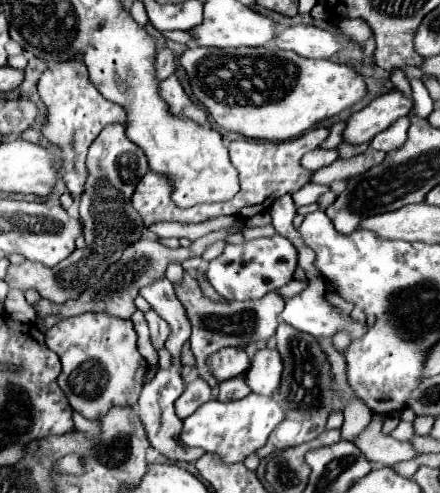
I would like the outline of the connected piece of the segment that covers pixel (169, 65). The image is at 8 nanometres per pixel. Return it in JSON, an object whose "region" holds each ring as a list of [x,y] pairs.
{"region":[[[169,48],[159,50],[157,58],[155,58],[155,68],[157,68],[157,78],[159,80],[165,80],[167,76],[171,76],[175,72],[175,68],[177,68],[173,50],[169,50]]]}

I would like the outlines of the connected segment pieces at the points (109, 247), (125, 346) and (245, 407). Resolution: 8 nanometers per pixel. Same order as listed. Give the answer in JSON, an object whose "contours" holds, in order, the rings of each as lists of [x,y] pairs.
{"contours":[[[[109,124],[109,128],[105,128],[97,140],[91,144],[89,154],[87,154],[87,170],[89,170],[89,178],[87,178],[87,190],[81,196],[81,214],[79,220],[83,224],[83,236],[85,236],[85,250],[73,250],[63,262],[59,262],[53,268],[45,268],[37,262],[23,262],[19,266],[9,266],[5,282],[9,284],[9,288],[13,290],[21,290],[27,292],[31,288],[35,288],[41,298],[51,300],[55,304],[63,304],[67,300],[75,300],[85,288],[95,286],[101,276],[109,270],[109,266],[113,266],[121,256],[123,250],[129,244],[135,244],[137,240],[141,240],[145,224],[141,224],[141,214],[133,208],[131,204],[131,196],[133,196],[133,188],[137,188],[137,180],[141,180],[141,176],[145,176],[145,172],[149,172],[147,166],[147,158],[141,152],[141,148],[137,148],[127,136],[125,136],[125,124]]],[[[87,312],[61,320],[45,334],[45,338],[47,346],[63,364],[57,384],[65,392],[69,406],[83,418],[99,420],[113,406],[137,404],[149,364],[137,352],[137,334],[131,320],[109,316],[105,312]]],[[[251,392],[249,396],[231,402],[209,400],[183,420],[183,444],[189,448],[201,448],[205,454],[221,458],[223,464],[237,464],[245,462],[247,456],[265,446],[269,434],[281,424],[281,420],[285,420],[285,412],[271,396],[255,396],[255,392]]]]}

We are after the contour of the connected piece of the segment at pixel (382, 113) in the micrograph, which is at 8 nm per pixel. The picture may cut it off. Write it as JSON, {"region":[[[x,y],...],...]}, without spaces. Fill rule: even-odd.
{"region":[[[399,90],[387,92],[349,118],[347,128],[343,132],[343,140],[351,144],[373,140],[373,136],[387,130],[399,118],[407,116],[411,108],[413,102],[407,96],[403,96]]]}

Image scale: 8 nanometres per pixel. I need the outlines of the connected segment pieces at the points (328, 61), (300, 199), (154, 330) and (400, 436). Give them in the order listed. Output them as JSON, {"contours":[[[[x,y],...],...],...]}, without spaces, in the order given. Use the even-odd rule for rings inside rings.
{"contours":[[[[273,44],[261,48],[189,48],[179,64],[187,70],[191,78],[191,88],[195,98],[209,110],[213,120],[231,132],[239,132],[247,138],[285,142],[303,132],[311,130],[317,122],[333,118],[343,110],[353,108],[367,96],[367,84],[363,74],[353,66],[339,64],[336,58],[303,58],[295,52],[281,50]]],[[[309,182],[309,184],[305,184],[299,192],[295,192],[295,194],[293,194],[293,202],[295,202],[295,206],[297,206],[297,208],[299,208],[299,206],[303,206],[303,204],[313,204],[313,202],[317,202],[317,200],[319,200],[319,196],[321,196],[321,194],[325,194],[325,192],[329,192],[329,188],[327,188],[327,186],[319,186],[319,184]]],[[[151,308],[149,312],[145,312],[145,320],[147,320],[147,324],[149,324],[151,342],[153,342],[155,350],[163,348],[163,344],[165,344],[165,340],[167,340],[167,336],[169,336],[169,326],[167,326],[167,322],[165,322],[161,316],[157,316],[157,312],[155,312],[153,308]]],[[[399,422],[399,426],[391,432],[391,436],[393,436],[395,440],[411,442],[411,438],[415,436],[415,432],[413,432],[413,424],[411,424],[411,422]]]]}

